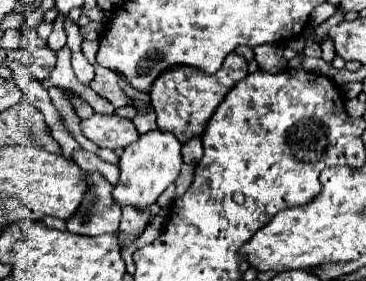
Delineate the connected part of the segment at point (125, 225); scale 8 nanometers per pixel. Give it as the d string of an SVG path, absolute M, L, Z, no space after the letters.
M123 206L121 212L123 212L123 216L121 216L121 224L119 224L119 230L121 230L119 244L125 246L125 244L129 244L137 234L143 232L145 224L149 222L149 216L141 216L141 212L137 212L137 210L131 208L131 206Z

